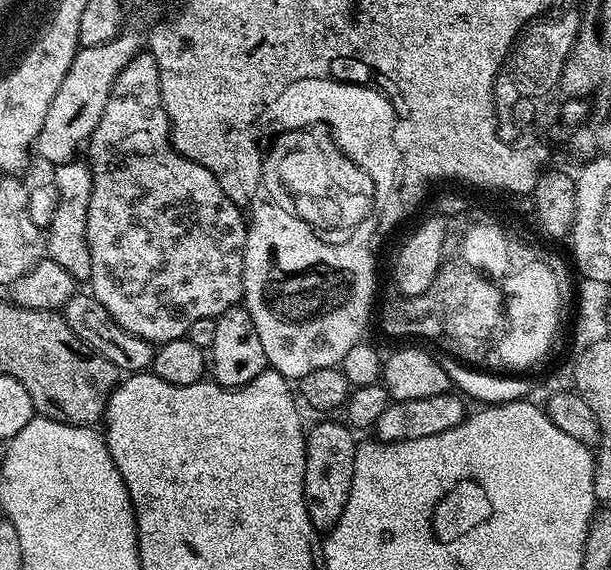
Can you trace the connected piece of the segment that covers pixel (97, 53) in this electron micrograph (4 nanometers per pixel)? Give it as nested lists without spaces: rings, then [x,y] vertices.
[[[125,30],[104,45],[84,47],[75,54],[73,64],[69,66],[61,87],[45,114],[45,122],[35,145],[38,155],[40,152],[55,166],[70,162],[78,155],[78,148],[80,151],[100,123],[117,76],[140,50],[138,38]]]

